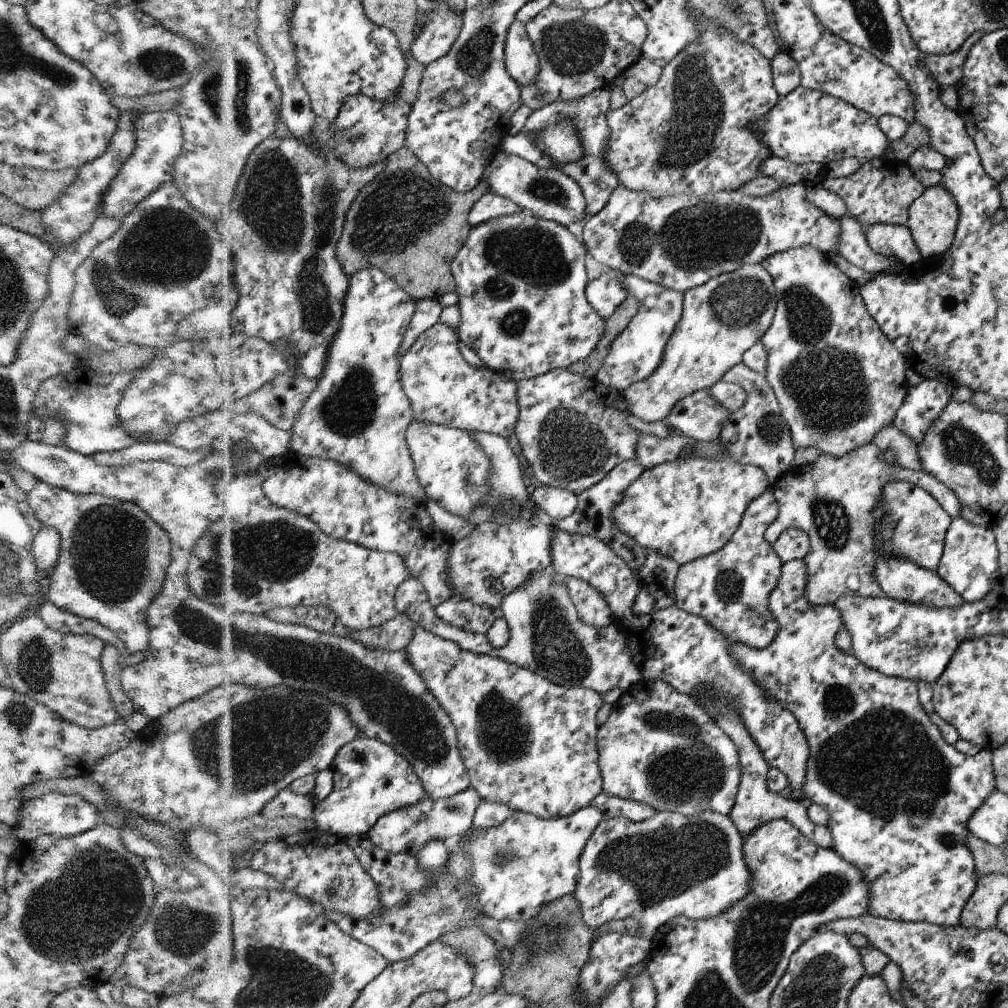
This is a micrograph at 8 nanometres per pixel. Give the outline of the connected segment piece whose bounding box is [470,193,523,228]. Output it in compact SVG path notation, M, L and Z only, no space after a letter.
M486 193L478 201L470 214L470 226L474 228L487 220L498 218L499 216L510 216L518 214L523 208L518 208L509 198L504 198L498 194Z

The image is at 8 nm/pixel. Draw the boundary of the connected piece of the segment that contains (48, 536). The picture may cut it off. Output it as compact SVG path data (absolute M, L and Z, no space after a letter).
M44 527L34 537L32 552L38 562L38 575L46 583L59 558L61 536L53 527Z

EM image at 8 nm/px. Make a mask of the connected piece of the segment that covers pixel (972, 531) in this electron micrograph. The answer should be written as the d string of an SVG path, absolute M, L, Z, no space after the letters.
M962 517L953 518L945 535L944 553L937 573L961 594L964 601L980 602L986 598L1000 577L1000 551L995 529L984 525L976 526Z

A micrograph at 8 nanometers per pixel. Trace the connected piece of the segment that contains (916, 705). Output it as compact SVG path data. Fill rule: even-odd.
M803 559L790 560L782 564L781 578L778 580L777 588L770 593L768 610L778 622L778 633L772 640L772 644L765 648L754 648L745 643L730 643L730 654L732 658L746 670L754 682L766 690L769 699L777 699L792 714L795 714L805 737L809 741L809 762L806 765L806 780L803 786L804 794L813 803L820 804L828 810L830 820L828 828L832 830L834 850L837 851L846 862L858 867L858 870L870 880L870 903L866 914L870 916L906 922L927 922L938 926L956 926L961 924L961 914L969 902L969 898L976 892L978 874L976 860L973 853L966 846L966 838L969 836L969 821L977 813L978 808L986 802L996 791L996 776L993 769L993 751L976 753L974 756L966 756L956 750L954 745L946 742L941 730L934 724L926 714L920 700L920 682L900 677L890 677L881 671L867 667L861 663L852 652L843 652L834 645L834 636L842 626L841 614L832 605L814 605L806 597L806 585L809 575L806 574L806 562Z

